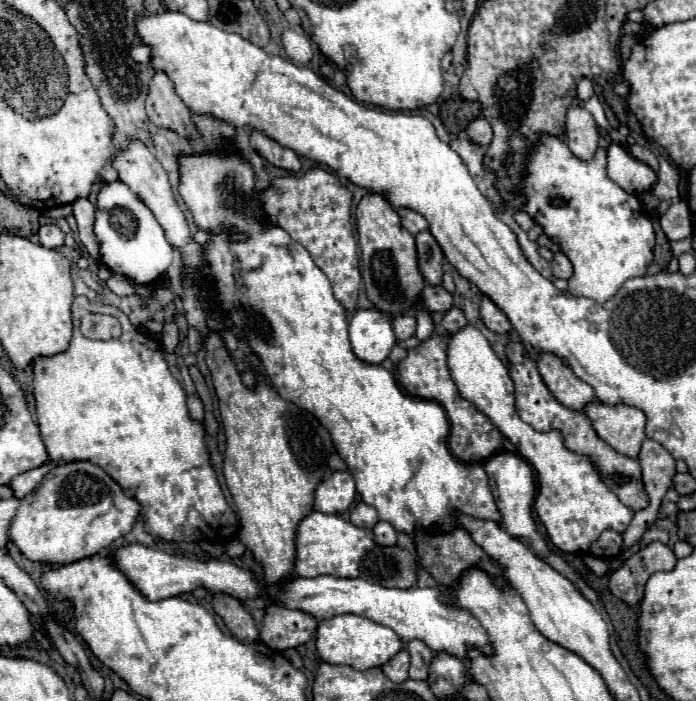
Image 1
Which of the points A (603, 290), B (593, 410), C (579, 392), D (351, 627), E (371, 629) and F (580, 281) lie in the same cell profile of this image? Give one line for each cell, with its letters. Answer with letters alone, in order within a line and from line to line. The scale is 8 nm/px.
A F
B
C
D E

